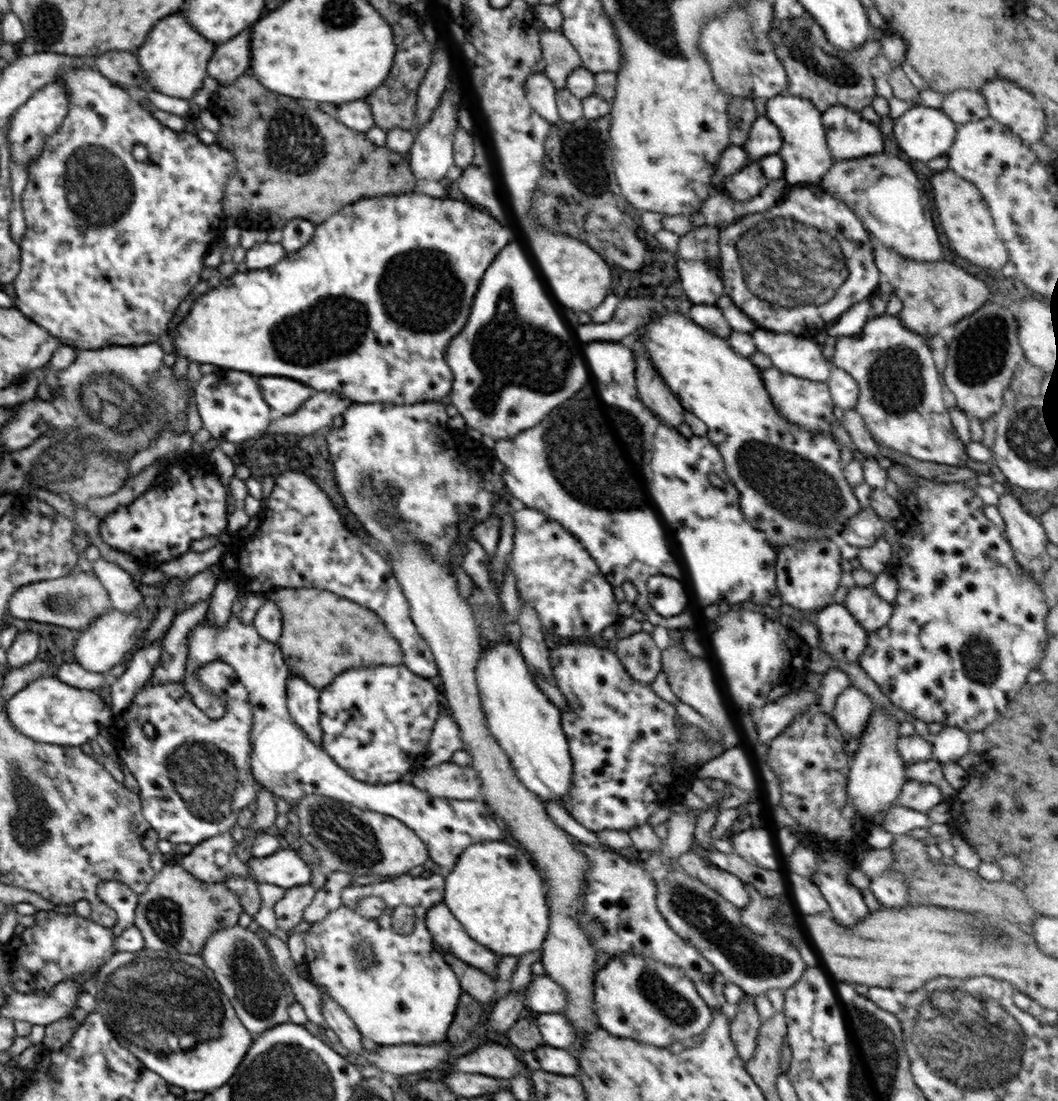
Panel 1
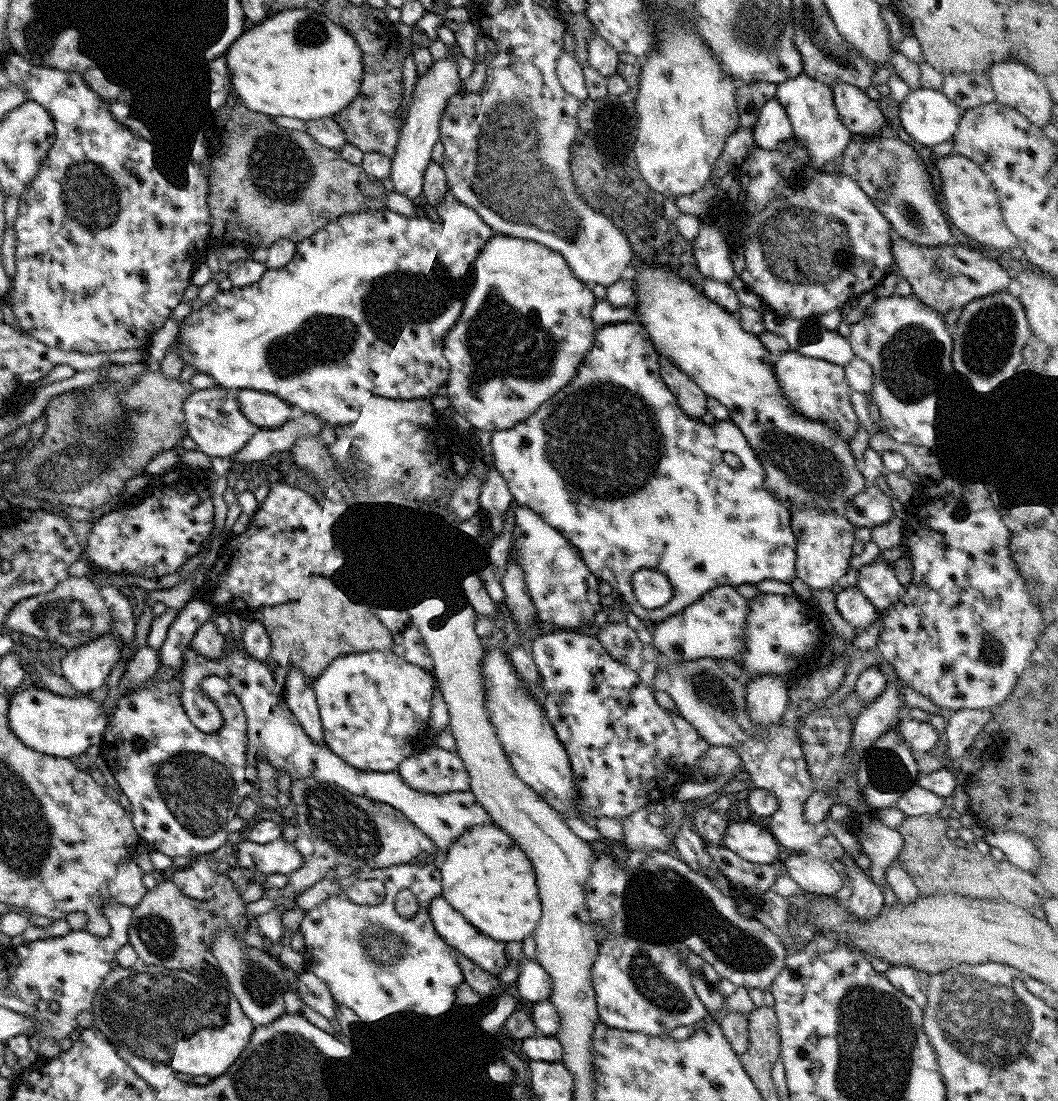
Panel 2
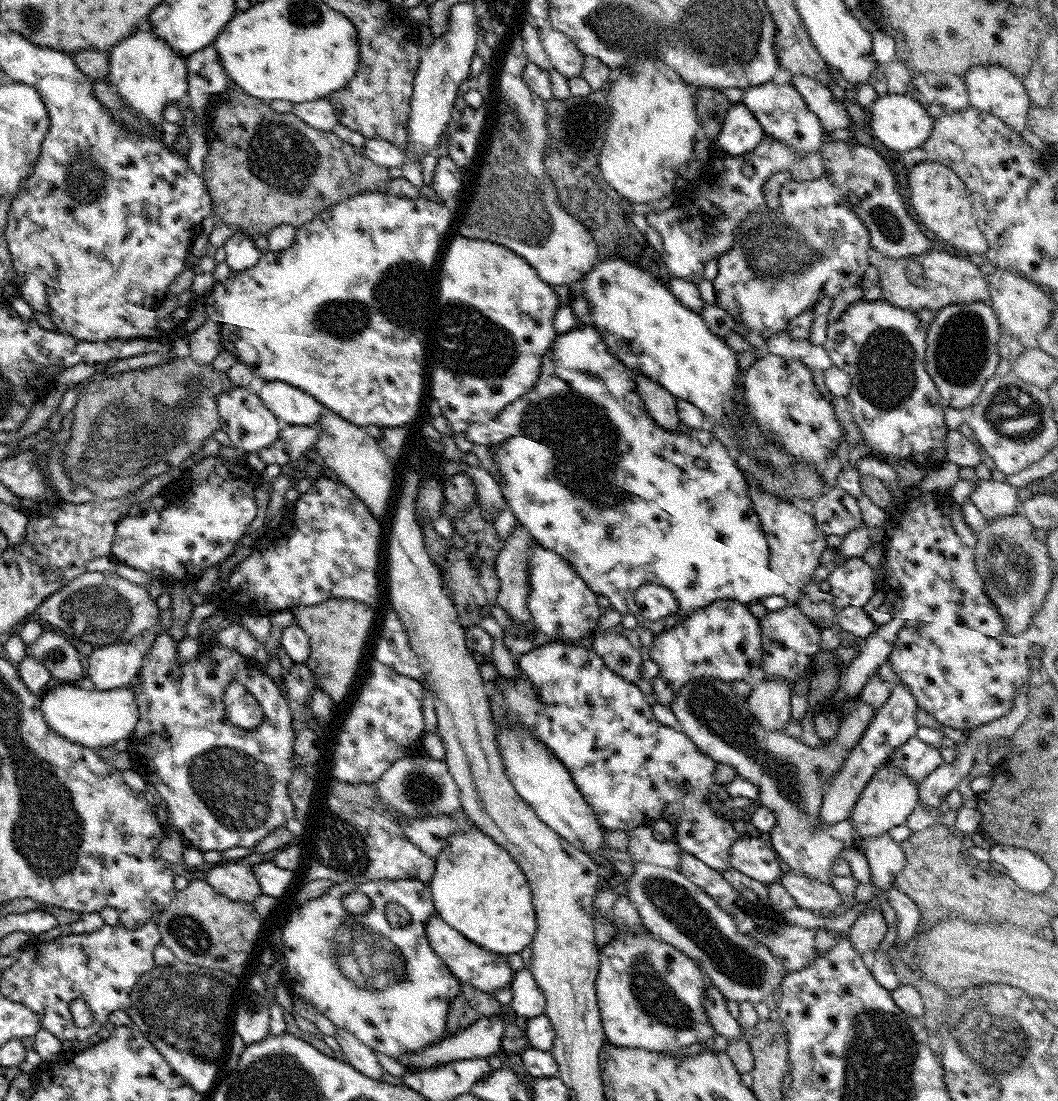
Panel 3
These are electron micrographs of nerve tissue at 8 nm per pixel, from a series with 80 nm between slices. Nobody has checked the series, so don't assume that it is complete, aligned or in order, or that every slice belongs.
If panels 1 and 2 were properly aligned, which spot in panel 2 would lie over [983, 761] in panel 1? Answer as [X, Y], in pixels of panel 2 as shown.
[995, 745]

